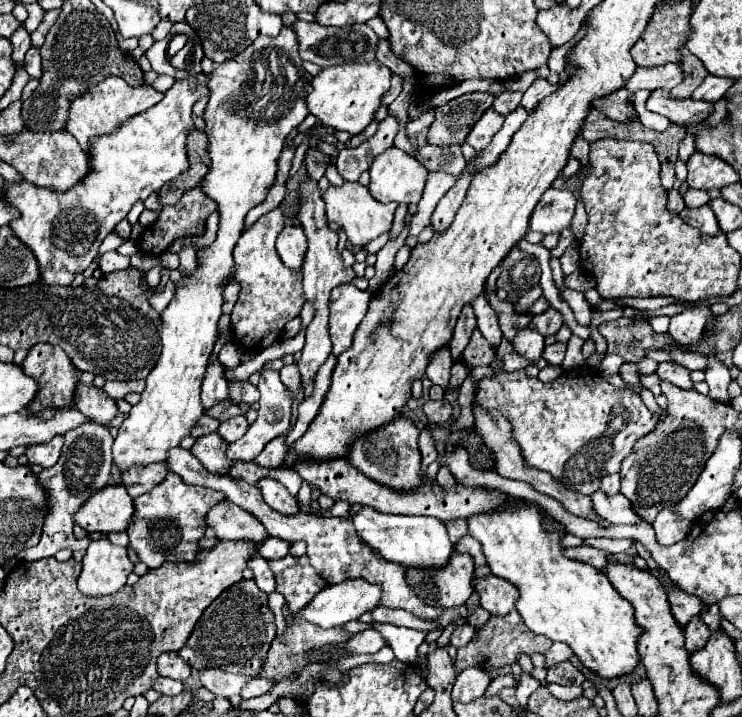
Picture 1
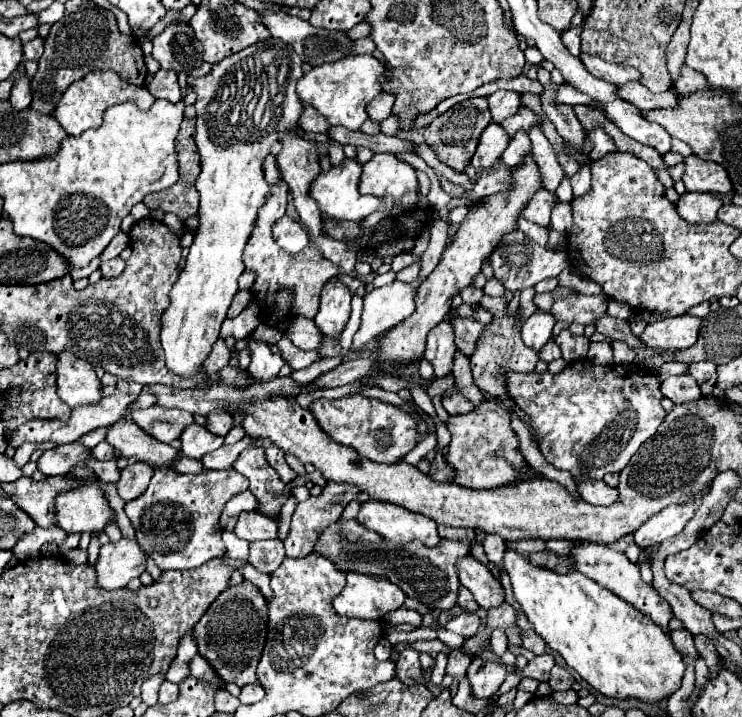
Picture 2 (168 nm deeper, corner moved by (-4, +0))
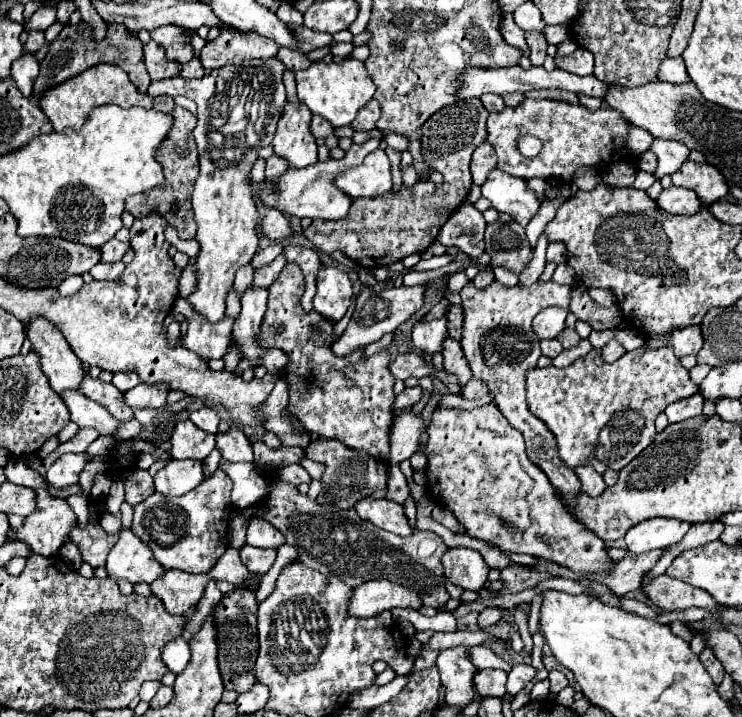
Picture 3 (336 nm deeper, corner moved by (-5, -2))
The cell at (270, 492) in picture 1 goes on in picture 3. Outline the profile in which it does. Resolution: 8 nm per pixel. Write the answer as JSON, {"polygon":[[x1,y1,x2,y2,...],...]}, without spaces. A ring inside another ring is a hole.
{"polygon":[[231,428,227,434,217,434,217,448,221,450,227,462,253,462,253,444,237,428]]}

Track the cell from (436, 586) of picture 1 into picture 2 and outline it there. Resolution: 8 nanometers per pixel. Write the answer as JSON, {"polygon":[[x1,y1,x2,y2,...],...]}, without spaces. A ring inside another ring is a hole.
{"polygon":[[338,518,332,526,326,526,316,538,314,552,326,556,340,572,358,572,366,576,384,576,396,584,408,598,416,598,432,610,450,610,456,606,460,580,456,574,456,560,470,554,466,542,440,540,436,546,424,546,422,542,410,542,408,546,396,546,384,542,380,534,360,526,356,520]]}

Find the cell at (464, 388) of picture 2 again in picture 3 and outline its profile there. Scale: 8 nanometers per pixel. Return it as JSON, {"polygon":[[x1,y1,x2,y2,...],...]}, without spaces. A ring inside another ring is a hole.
{"polygon":[[447,338,445,340,445,352,443,352,443,364,445,364,445,370,449,374,453,374,459,382,459,386,465,386,473,374,471,374,471,368,469,368,469,362,463,354,463,348,457,340,453,338]]}

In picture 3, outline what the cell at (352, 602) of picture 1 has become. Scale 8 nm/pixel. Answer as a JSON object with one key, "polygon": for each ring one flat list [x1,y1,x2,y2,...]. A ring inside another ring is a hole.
{"polygon":[[371,580,357,588,349,598,349,614,357,618,369,618,383,610,393,608,419,608,421,600,417,594,401,588,399,584,389,584,389,580]]}

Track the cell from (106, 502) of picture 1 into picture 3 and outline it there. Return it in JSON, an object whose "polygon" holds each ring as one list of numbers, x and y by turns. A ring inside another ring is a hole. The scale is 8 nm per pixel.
{"polygon":[[41,488,37,490,37,512,25,518,23,528,17,532,11,530,9,538,17,536,21,542,29,544,35,554,55,556,75,524,77,516,67,498,49,496,49,492]]}

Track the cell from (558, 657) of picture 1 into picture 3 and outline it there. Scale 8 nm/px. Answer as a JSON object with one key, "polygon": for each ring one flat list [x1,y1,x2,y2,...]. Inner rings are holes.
{"polygon":[[529,664,513,666,509,672,509,678,507,678,507,692,515,696,519,690,523,690,535,678,535,674,537,674,537,670]]}

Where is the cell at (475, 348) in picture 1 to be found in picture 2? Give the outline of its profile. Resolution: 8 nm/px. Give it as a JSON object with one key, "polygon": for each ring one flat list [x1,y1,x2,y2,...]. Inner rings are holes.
{"polygon":[[456,316,452,320,452,326,454,326,454,342,458,346,458,350,462,350,466,356,470,356,476,348,476,340,480,336,480,332,484,330,484,326,480,322,476,322,474,318,462,318,462,316]]}

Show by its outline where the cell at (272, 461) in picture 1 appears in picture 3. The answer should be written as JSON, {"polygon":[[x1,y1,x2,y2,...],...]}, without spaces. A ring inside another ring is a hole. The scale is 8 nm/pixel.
{"polygon":[[291,464,291,466,281,468,281,470,279,470,279,478,281,478,283,482,293,484,293,486,299,486,299,484,303,484,303,482,311,482,307,470,305,470,301,464]]}

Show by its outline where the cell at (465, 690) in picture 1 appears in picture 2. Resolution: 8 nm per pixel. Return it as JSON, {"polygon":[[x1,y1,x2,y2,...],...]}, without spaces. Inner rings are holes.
{"polygon":[[476,656,468,666,468,680,476,698,490,698,506,680,506,666]]}

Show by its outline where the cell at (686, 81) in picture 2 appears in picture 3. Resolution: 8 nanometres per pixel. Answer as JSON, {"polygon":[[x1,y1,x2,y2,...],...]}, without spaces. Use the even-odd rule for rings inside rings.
{"polygon":[[665,58,661,62,661,70,657,72,659,80,663,82,671,82,671,84,687,84,691,82,687,72,685,72,685,64,683,64,683,58]]}

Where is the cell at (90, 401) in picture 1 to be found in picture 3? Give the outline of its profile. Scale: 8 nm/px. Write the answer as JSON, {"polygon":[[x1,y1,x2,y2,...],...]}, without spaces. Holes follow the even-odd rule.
{"polygon":[[37,318,31,320,27,338,31,340,35,352,41,356,41,368,49,378,51,388,57,394,63,394,65,390,79,390,85,378,83,362,69,348,61,332,57,332,53,324]]}

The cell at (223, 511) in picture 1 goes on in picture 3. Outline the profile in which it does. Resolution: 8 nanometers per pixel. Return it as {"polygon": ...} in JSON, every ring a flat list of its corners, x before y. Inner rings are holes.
{"polygon":[[253,516,247,526,247,544,257,548,279,548,285,544,285,536,271,522]]}

